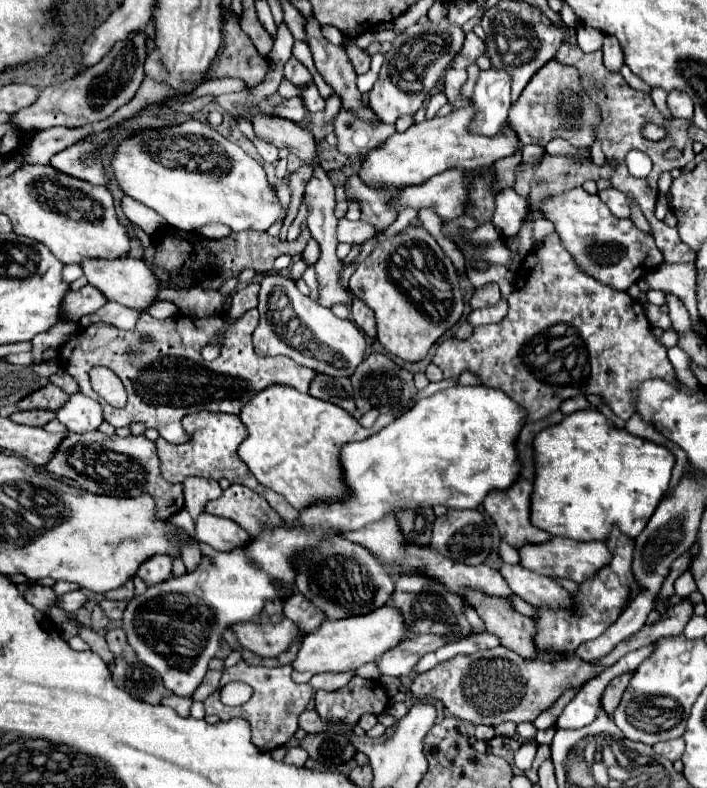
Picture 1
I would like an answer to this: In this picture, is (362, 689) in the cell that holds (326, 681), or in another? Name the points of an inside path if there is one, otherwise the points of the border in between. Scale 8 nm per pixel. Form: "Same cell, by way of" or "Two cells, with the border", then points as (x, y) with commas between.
Two cells, with the border (315, 691), (321, 689), (327, 691), (339, 690), (340, 688), (347, 686), (350, 683), (350, 680), (352, 680), (352, 678), (354, 678), (355, 676)

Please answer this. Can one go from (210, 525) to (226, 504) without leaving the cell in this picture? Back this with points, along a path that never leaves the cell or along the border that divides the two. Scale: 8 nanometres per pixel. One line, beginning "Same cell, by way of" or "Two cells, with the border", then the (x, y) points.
Two cells, with the border (204, 511), (208, 512), (208, 514), (215, 514), (216, 516), (236, 522), (238, 526), (241, 526), (251, 535)

